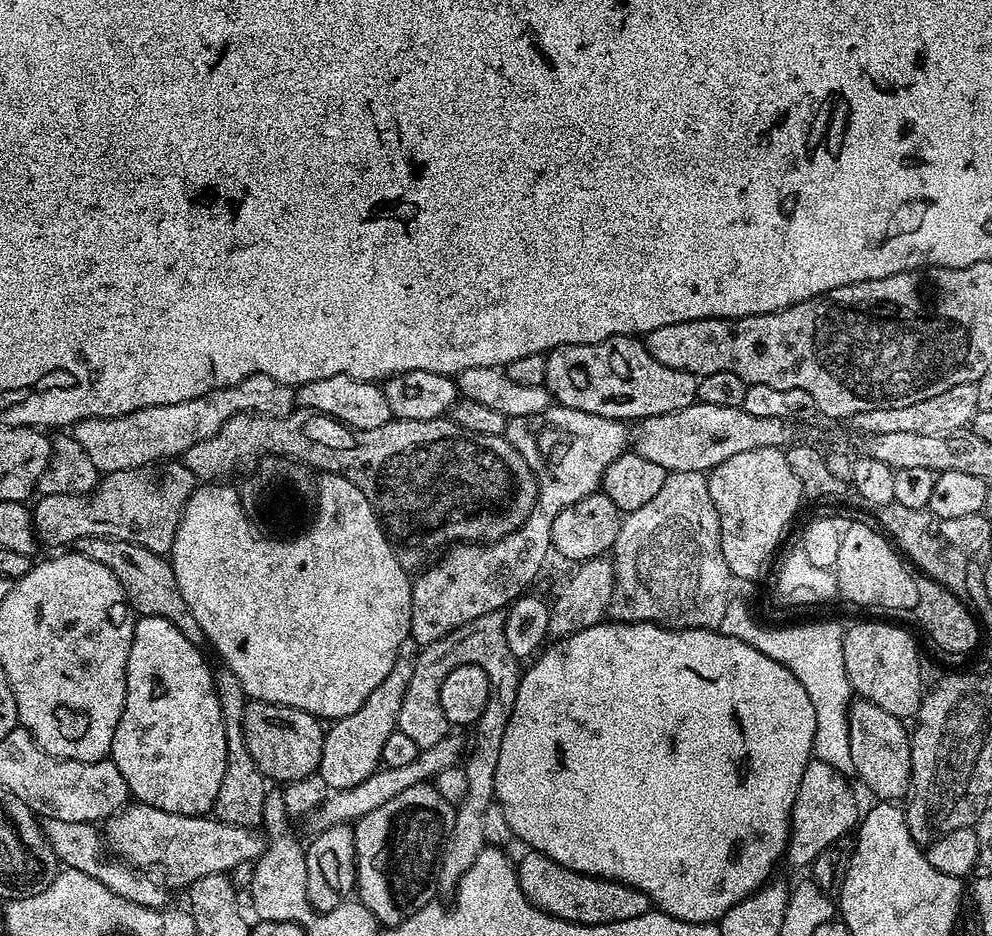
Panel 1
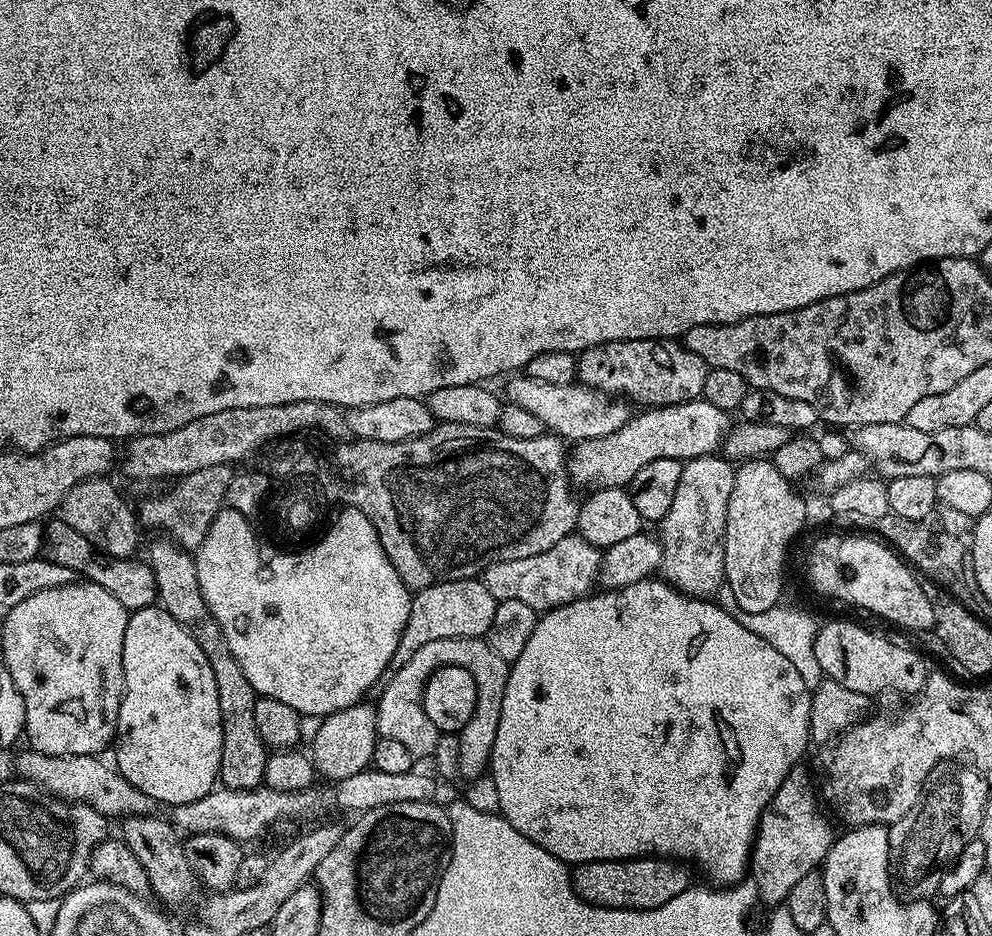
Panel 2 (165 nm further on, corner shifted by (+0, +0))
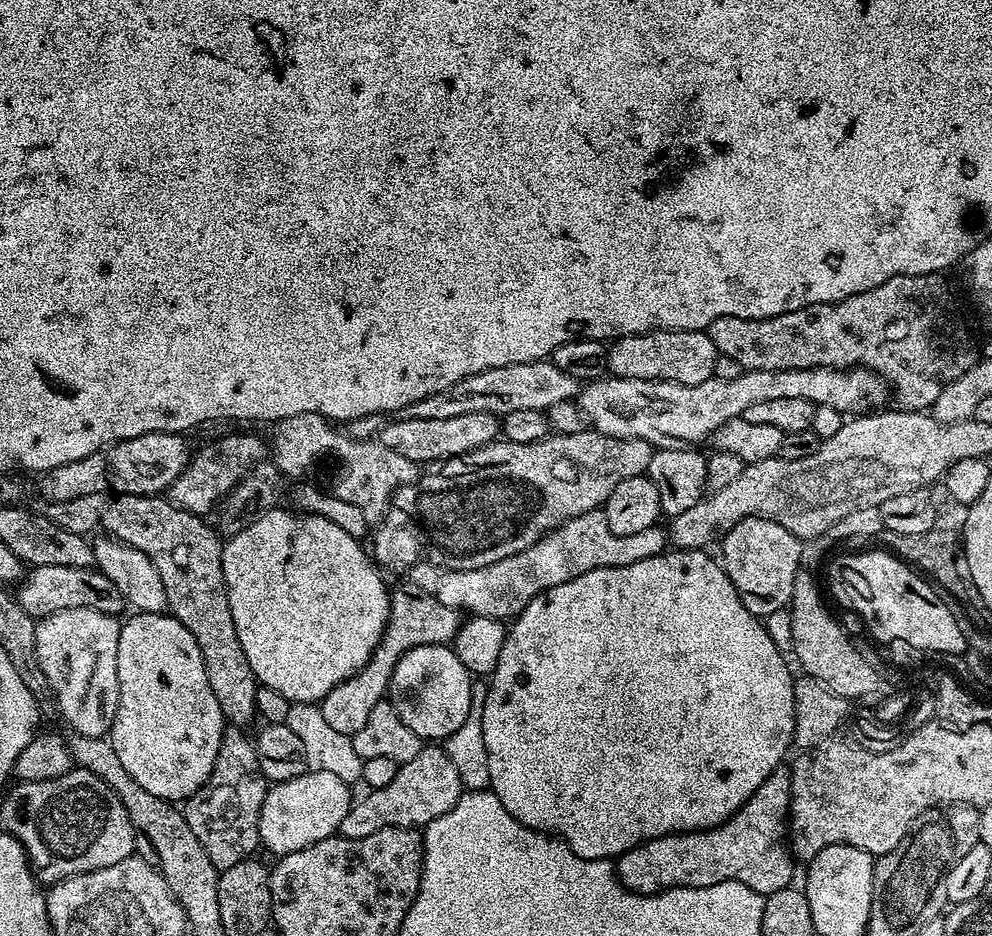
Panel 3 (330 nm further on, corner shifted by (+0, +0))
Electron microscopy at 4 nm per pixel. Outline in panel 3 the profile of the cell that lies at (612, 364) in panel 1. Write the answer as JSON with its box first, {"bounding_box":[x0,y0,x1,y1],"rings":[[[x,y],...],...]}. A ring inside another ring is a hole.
{"bounding_box":[607,330,717,386],"rings":[[[657,330],[638,336],[622,336],[607,345],[607,371],[631,380],[673,380],[686,386],[713,379],[717,350],[707,331]]]}

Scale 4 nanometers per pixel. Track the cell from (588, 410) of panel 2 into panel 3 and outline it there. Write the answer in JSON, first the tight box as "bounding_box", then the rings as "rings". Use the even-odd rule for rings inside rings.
{"bounding_box":[578,368,890,449],"rings":[[[807,368],[806,370],[754,370],[753,372],[744,370],[738,375],[738,378],[731,379],[730,381],[720,381],[713,378],[706,382],[698,382],[698,386],[686,386],[685,384],[674,382],[673,380],[631,380],[630,378],[609,375],[607,378],[593,379],[591,382],[585,383],[583,387],[579,389],[578,403],[582,410],[582,414],[588,419],[589,425],[603,436],[613,436],[614,438],[622,438],[623,440],[639,438],[640,440],[650,442],[653,449],[657,449],[683,448],[685,446],[699,445],[699,440],[704,440],[707,436],[709,439],[709,437],[716,433],[722,425],[734,418],[743,416],[745,410],[750,406],[756,405],[758,402],[771,402],[777,400],[777,398],[806,398],[806,402],[810,402],[814,405],[825,404],[826,406],[834,406],[834,410],[838,410],[845,414],[868,414],[874,409],[877,409],[880,405],[883,405],[880,403],[886,398],[889,399],[889,396],[890,389],[886,381],[870,368]]]}

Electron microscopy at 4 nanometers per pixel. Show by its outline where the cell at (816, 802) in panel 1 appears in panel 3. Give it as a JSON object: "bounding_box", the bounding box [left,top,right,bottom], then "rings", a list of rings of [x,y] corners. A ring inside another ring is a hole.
{"bounding_box":[614,766,794,897],"rings":[[[781,766],[770,774],[770,778],[766,778],[766,782],[762,782],[762,786],[758,786],[758,790],[754,790],[752,797],[724,824],[701,832],[675,832],[673,836],[644,840],[618,857],[614,864],[616,875],[626,888],[640,896],[652,896],[671,888],[705,888],[733,880],[750,886],[750,890],[766,897],[774,890],[782,890],[793,883],[794,857],[786,839],[786,821],[789,819],[791,806],[792,770],[791,767]]]}

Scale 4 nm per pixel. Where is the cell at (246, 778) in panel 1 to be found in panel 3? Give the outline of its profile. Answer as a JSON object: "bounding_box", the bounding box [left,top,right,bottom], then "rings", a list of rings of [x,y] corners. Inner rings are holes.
{"bounding_box":[101,495,258,729],"rings":[[[163,495],[154,496],[116,496],[109,499],[105,513],[101,516],[101,525],[107,535],[115,536],[124,544],[142,550],[158,566],[158,574],[162,574],[162,586],[166,586],[168,599],[167,611],[176,617],[198,642],[198,650],[202,654],[202,662],[206,666],[206,678],[210,682],[210,690],[214,690],[214,698],[218,698],[218,706],[222,710],[225,721],[237,728],[247,729],[256,715],[256,690],[258,681],[254,670],[250,670],[250,662],[246,662],[246,650],[242,650],[242,642],[238,642],[238,630],[234,630],[234,618],[230,614],[228,591],[224,585],[222,574],[222,554],[224,540],[219,531],[204,516],[188,513],[174,505]]]}

